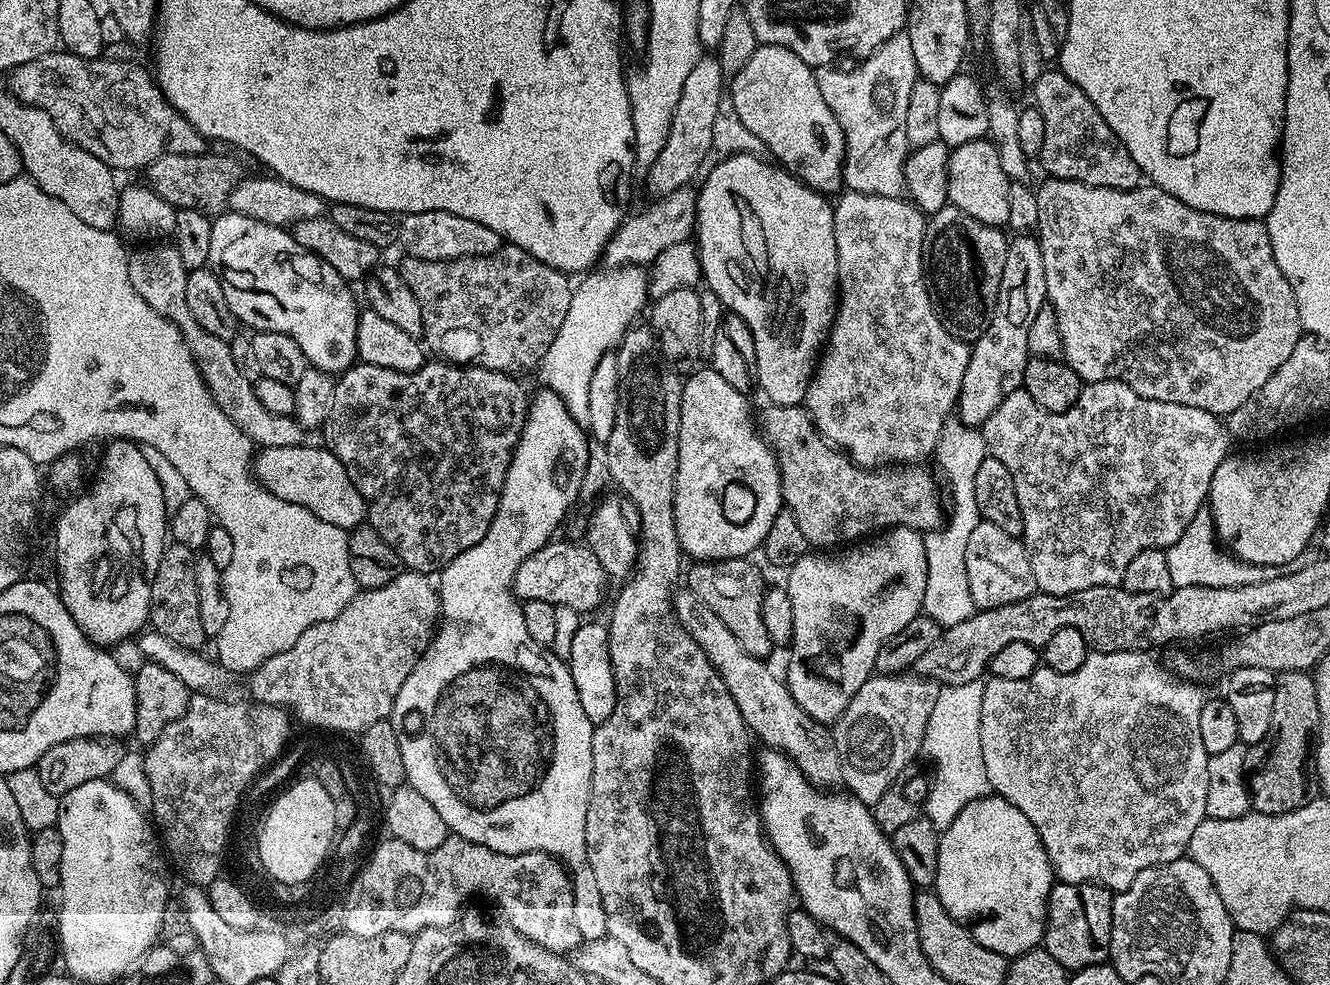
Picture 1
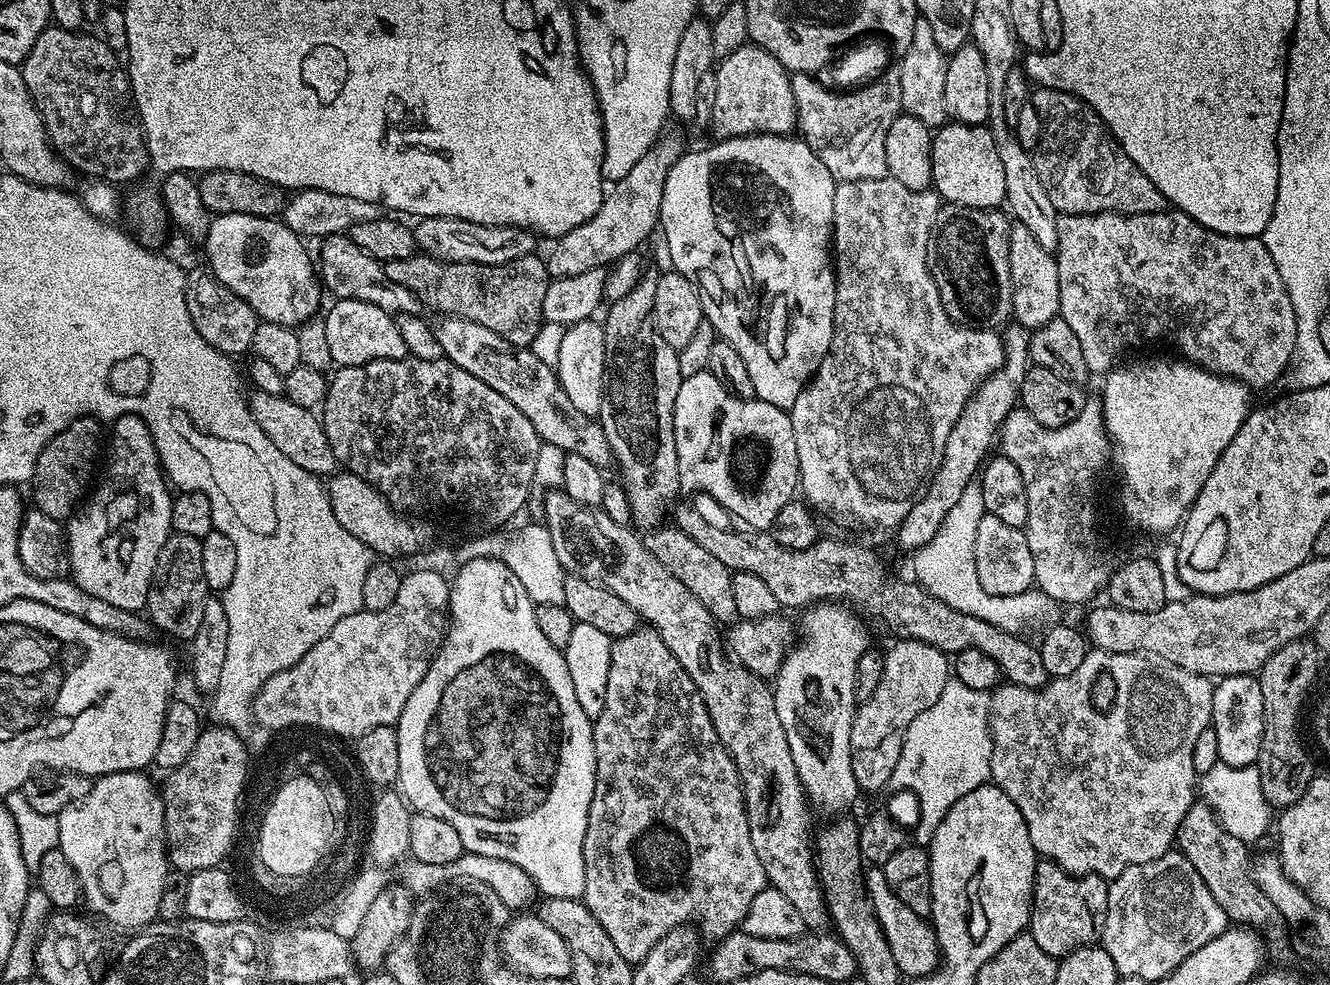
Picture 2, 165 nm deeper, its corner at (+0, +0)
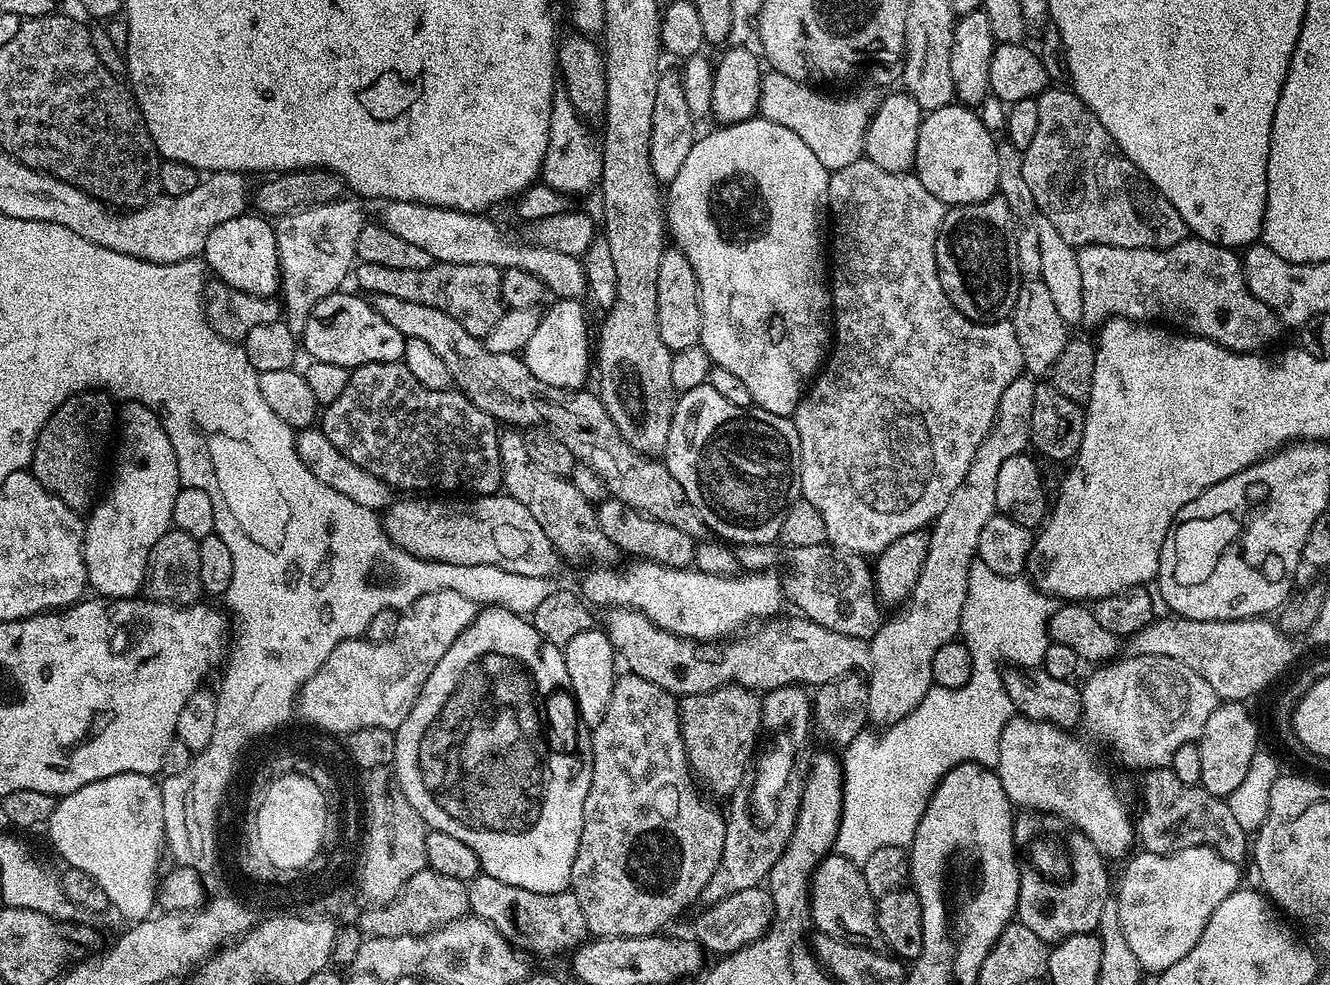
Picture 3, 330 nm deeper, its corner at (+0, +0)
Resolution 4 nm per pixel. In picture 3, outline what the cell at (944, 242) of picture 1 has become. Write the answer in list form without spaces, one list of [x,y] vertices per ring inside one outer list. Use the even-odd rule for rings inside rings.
[[[997,194],[982,202],[958,204],[945,211],[944,221],[936,231],[936,265],[946,298],[950,298],[952,305],[966,318],[990,324],[993,320],[1011,317],[1022,277],[1016,261],[1016,219],[1003,196]]]

